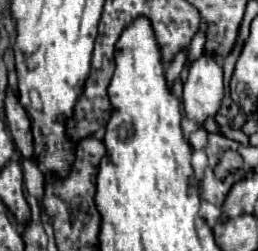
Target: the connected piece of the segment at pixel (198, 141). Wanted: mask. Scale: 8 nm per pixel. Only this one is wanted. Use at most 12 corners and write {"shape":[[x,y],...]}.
{"shape":[[200,125],[188,137],[194,149],[204,147],[208,131]]}

